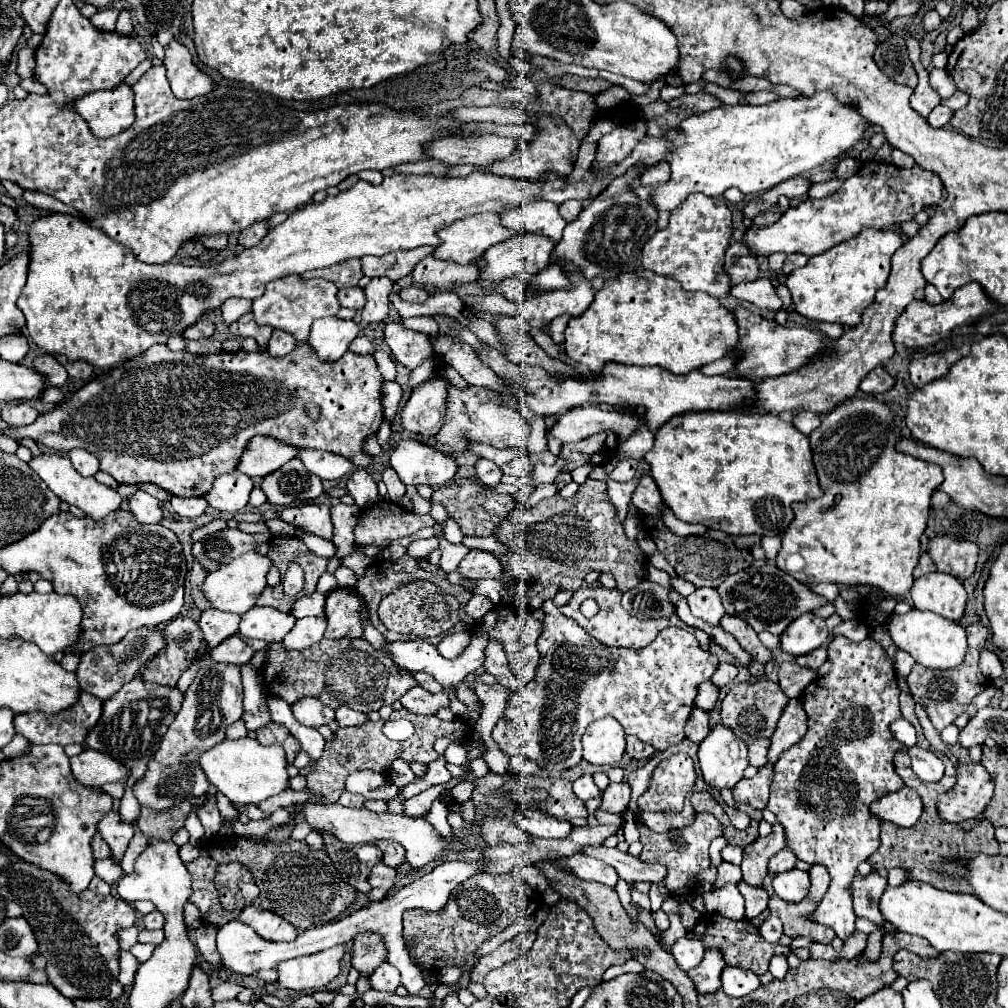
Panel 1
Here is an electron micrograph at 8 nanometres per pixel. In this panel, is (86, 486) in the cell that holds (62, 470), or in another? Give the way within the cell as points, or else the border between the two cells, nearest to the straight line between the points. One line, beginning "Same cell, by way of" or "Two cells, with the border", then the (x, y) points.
Same cell, by way of (68, 487)

